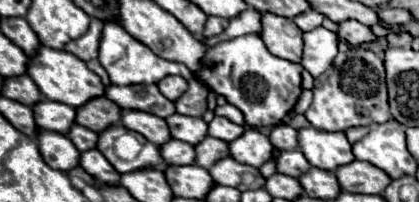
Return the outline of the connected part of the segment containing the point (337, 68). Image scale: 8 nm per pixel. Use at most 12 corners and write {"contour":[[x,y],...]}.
{"contour":[[339,52],[307,120],[327,132],[391,120],[383,60]]}

